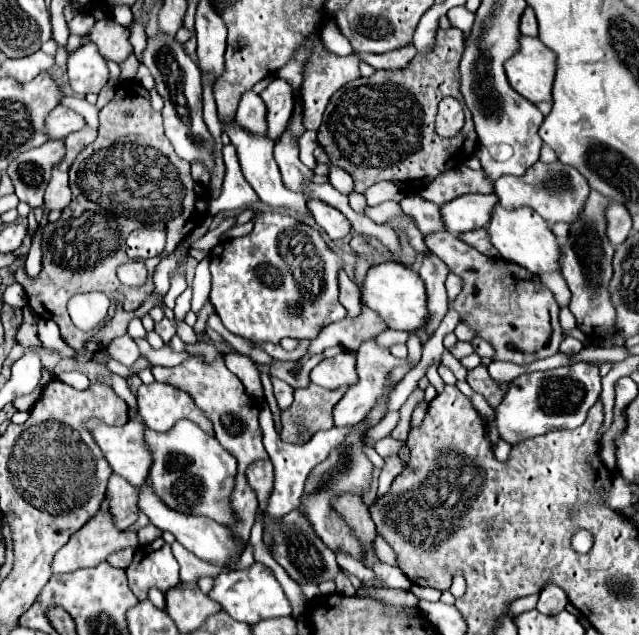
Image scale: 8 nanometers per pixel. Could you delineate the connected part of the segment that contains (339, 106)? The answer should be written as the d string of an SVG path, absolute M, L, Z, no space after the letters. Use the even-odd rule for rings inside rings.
M437 28L435 46L429 54L417 54L401 70L377 70L371 78L357 78L331 96L317 140L331 162L351 174L355 192L363 192L381 180L395 184L419 180L423 182L419 184L421 190L429 180L451 168L451 164L459 166L473 156L477 134L469 114L463 130L455 138L443 140L427 126L419 130L419 116L437 114L441 84L459 82L457 66L463 54L463 42L465 38L459 28ZM411 94L415 100L411 100Z

